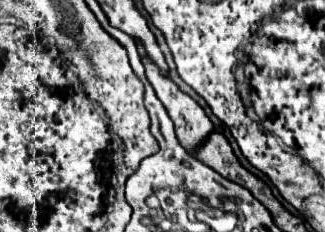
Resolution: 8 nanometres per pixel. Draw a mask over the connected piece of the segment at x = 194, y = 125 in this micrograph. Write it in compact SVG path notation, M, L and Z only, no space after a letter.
M137 42L141 60L145 62L145 70L147 70L147 80L151 82L157 98L161 100L161 104L165 106L169 118L175 124L175 136L179 140L179 144L193 154L213 132L213 124L207 118L207 114L203 112L203 108L187 94L183 94L177 84L171 78L159 76L159 72L155 72L155 64L151 64L151 60L147 60L147 56L143 56L143 46Z

